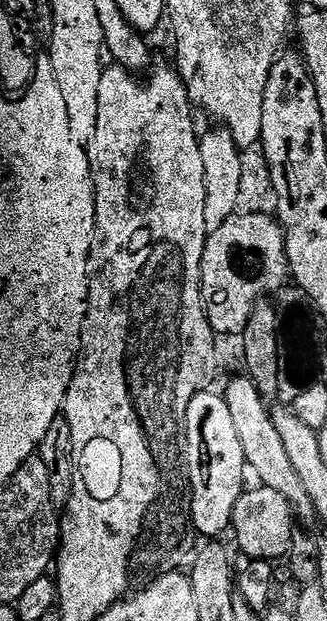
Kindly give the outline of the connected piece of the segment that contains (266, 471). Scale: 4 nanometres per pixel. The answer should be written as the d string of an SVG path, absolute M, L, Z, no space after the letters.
M248 375L231 376L225 382L224 396L228 403L228 412L232 414L232 423L236 427L236 436L240 439L240 447L244 447L246 463L251 474L259 477L261 484L272 491L280 491L291 507L306 501L304 483L300 483L300 475L296 475L296 467L288 459L288 451L284 447L284 439L280 439L280 431L276 431L271 410L266 410L267 398L260 395L256 383Z

